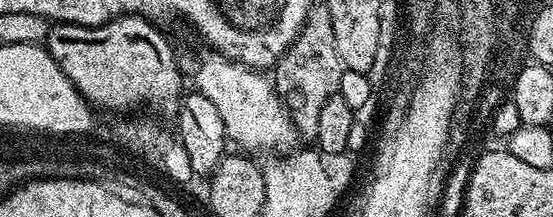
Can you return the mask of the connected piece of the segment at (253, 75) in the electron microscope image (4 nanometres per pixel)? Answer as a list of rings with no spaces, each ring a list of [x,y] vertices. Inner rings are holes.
[[[211,49],[203,52],[205,55],[201,57],[201,67],[196,71],[195,90],[202,93],[202,97],[208,98],[210,102],[218,109],[219,115],[222,116],[222,125],[226,129],[229,140],[234,144],[237,143],[239,150],[244,153],[256,153],[252,151],[276,151],[272,153],[288,153],[293,150],[292,147],[298,143],[298,136],[294,125],[290,121],[288,111],[284,107],[284,102],[280,100],[280,96],[276,93],[273,80],[268,79],[267,74],[261,73],[259,70],[251,67],[244,67],[241,63],[230,61],[226,57],[222,57],[217,51]]]

